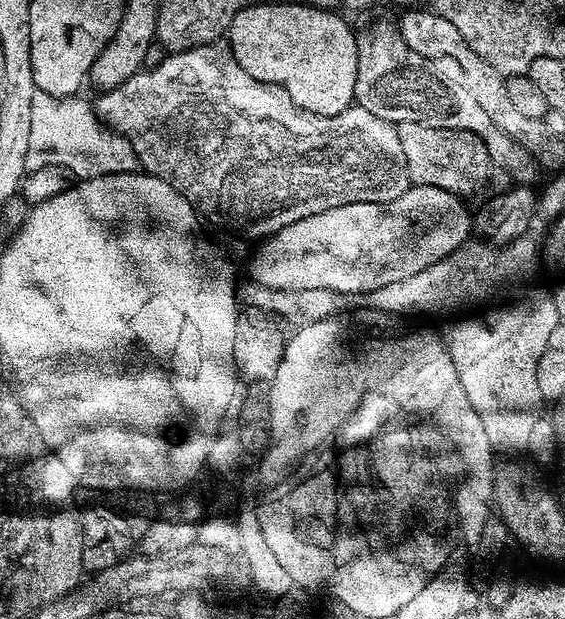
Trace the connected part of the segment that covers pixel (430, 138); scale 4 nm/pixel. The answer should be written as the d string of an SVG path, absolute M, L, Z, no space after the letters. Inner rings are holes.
M405 121L399 126L405 151L409 154L409 175L412 186L420 189L439 189L449 194L458 205L463 206L468 214L474 215L485 211L493 203L506 197L518 197L521 190L517 175L501 163L495 144L487 135L476 129L444 129L425 121Z

